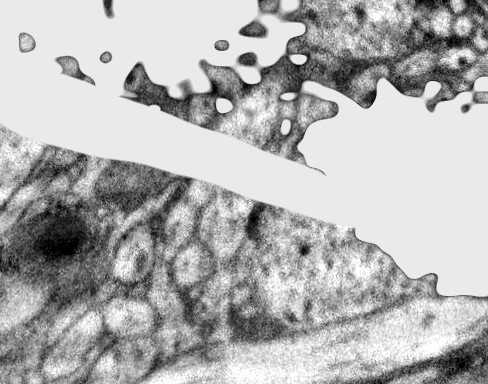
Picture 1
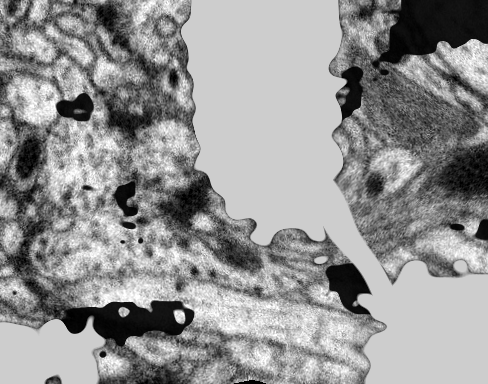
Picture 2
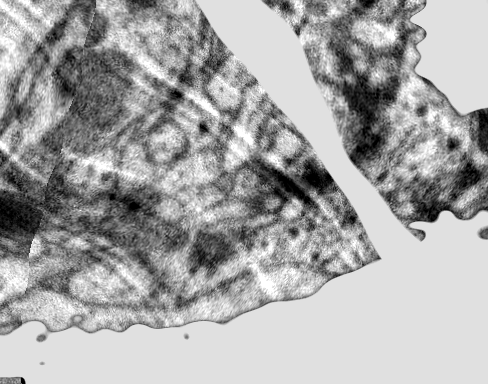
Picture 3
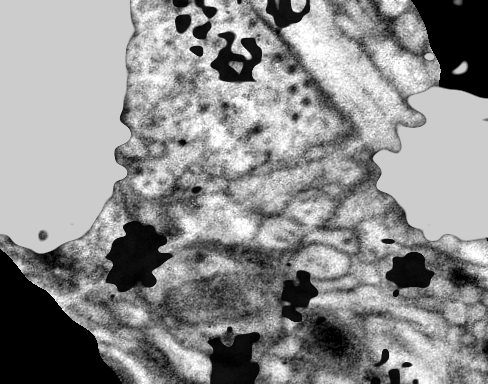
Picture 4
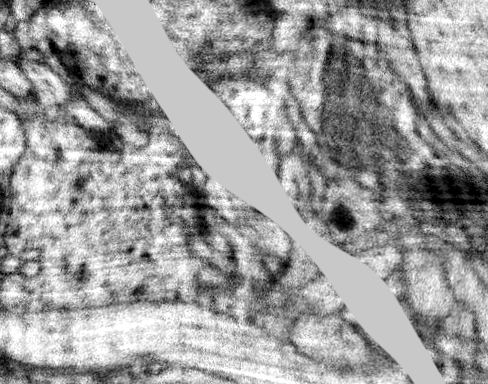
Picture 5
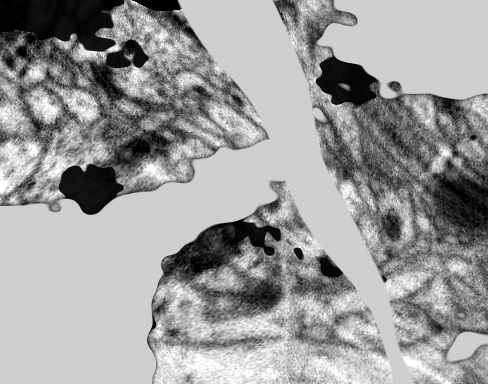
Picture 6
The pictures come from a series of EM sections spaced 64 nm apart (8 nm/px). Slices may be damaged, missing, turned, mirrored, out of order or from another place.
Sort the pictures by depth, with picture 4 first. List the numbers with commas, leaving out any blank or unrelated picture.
4, 1, 5, 6, 2, 3

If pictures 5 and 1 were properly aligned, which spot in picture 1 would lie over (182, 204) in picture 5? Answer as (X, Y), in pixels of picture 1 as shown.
(284, 221)

